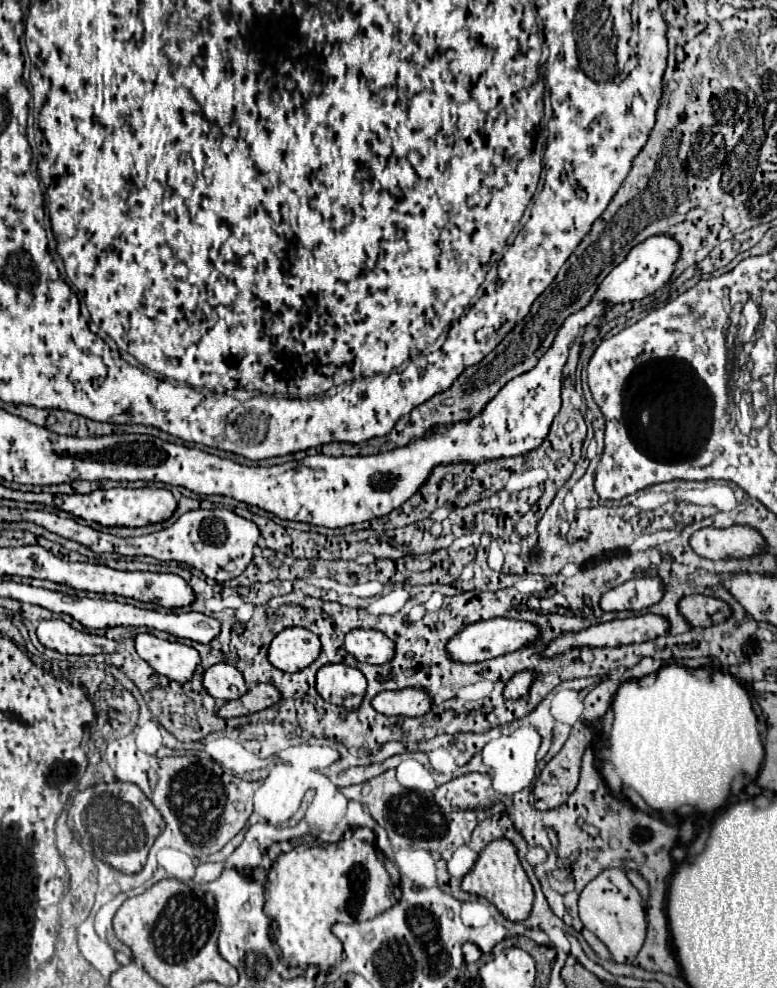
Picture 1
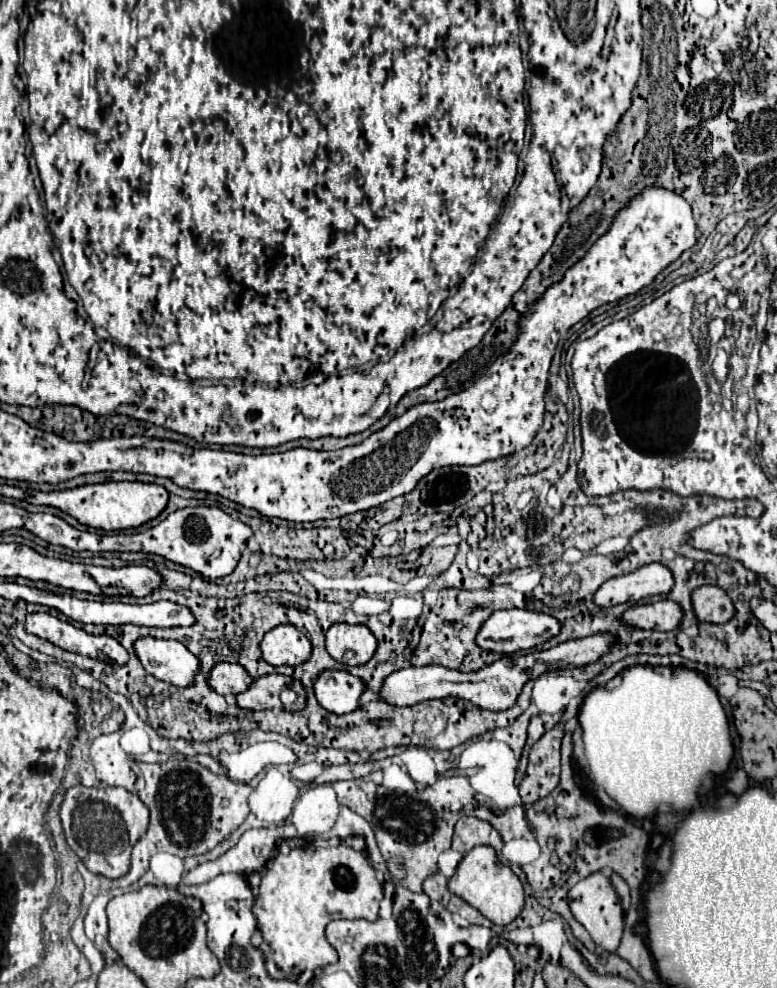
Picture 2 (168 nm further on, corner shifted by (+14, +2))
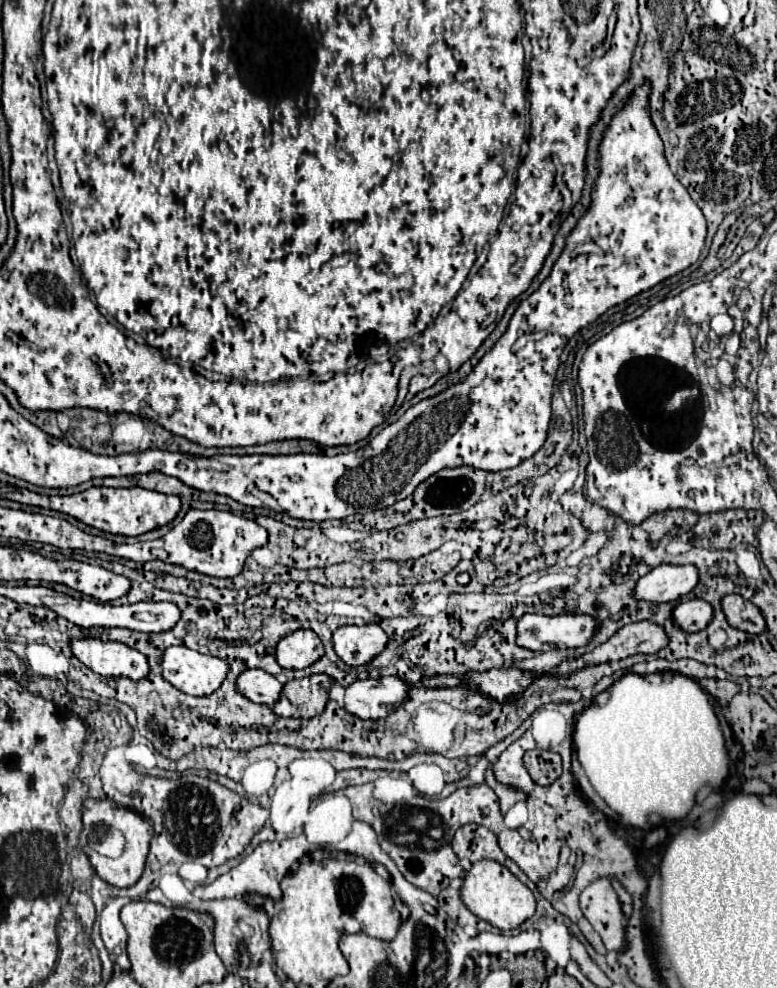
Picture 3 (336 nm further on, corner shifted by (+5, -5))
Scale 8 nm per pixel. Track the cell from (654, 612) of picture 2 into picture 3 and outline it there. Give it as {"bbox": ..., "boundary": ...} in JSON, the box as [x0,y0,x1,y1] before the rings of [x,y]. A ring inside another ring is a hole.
{"bbox":[674,599,714,633],"boundary":[[[704,599],[684,601],[674,609],[674,621],[678,621],[678,625],[682,625],[682,629],[686,629],[688,633],[706,629],[706,625],[712,621],[712,617],[714,617],[712,605]]]}

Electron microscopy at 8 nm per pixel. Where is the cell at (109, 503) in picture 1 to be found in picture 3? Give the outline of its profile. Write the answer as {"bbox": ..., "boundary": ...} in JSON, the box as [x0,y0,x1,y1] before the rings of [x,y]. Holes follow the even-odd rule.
{"bbox":[6,487,180,537],"boundary":[[[90,487],[82,493],[74,495],[54,495],[50,501],[47,496],[31,492],[27,489],[19,489],[6,494],[6,498],[25,505],[40,505],[43,508],[66,513],[70,517],[76,517],[78,521],[92,525],[100,531],[114,533],[114,535],[124,535],[124,537],[136,537],[146,531],[152,531],[156,527],[168,525],[174,521],[174,517],[180,511],[180,499],[176,495],[164,495],[158,491],[142,489],[142,487],[130,487],[130,489],[112,489],[112,487]]]}

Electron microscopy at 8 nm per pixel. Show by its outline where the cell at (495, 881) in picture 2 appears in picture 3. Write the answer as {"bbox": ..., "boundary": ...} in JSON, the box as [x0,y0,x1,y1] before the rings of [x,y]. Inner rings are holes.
{"bbox":[462,861,536,931],"boundary":[[[478,861],[472,865],[472,869],[466,873],[462,889],[462,903],[480,919],[488,921],[492,927],[498,927],[502,931],[516,929],[526,919],[530,919],[536,911],[536,899],[532,891],[516,879],[504,865],[498,865],[496,861]]]}

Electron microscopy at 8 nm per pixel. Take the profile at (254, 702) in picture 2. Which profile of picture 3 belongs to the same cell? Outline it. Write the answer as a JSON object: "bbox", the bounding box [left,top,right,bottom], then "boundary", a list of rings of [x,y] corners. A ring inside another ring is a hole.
{"bbox":[272,673,334,719],"boundary":[[[324,673],[304,679],[290,679],[286,681],[286,693],[282,693],[282,701],[278,701],[278,705],[272,709],[282,717],[310,719],[324,711],[332,685],[334,679]]]}

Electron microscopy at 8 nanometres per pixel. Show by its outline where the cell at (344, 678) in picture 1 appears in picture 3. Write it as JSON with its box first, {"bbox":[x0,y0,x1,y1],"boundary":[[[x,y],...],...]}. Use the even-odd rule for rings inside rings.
{"bbox":[344,675,408,719],"boundary":[[[396,675],[354,681],[346,689],[344,707],[360,719],[380,719],[396,711],[408,699],[408,683]]]}

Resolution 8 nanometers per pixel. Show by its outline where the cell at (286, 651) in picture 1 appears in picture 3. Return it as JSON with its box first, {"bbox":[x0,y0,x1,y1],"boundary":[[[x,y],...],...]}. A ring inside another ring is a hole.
{"bbox":[276,629,324,669],"boundary":[[[298,629],[286,635],[276,647],[276,661],[284,669],[310,667],[322,655],[324,655],[324,645],[320,637],[310,629]]]}

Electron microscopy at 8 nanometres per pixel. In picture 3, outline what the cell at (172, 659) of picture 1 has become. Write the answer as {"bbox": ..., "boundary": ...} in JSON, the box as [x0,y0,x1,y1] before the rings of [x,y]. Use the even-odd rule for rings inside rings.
{"bbox":[162,645,226,695],"boundary":[[[184,645],[166,649],[162,657],[162,677],[186,695],[212,695],[226,679],[226,659],[202,655]]]}

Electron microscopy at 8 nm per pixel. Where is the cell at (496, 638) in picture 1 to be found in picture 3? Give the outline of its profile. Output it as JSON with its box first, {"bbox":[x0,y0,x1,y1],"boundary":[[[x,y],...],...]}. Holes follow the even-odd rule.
{"bbox":[518,613,598,651],"boundary":[[[566,613],[556,617],[524,615],[518,623],[518,645],[532,651],[584,647],[596,635],[598,621],[592,615]]]}

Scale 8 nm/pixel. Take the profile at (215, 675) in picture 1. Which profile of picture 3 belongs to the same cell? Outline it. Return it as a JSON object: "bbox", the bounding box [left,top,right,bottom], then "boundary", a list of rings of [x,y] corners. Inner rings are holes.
{"bbox":[236,669,284,707],"boundary":[[[248,669],[248,671],[244,671],[238,677],[236,685],[238,685],[238,691],[244,697],[248,697],[250,701],[264,703],[264,705],[270,705],[270,707],[274,703],[278,703],[282,687],[284,687],[274,675],[262,671],[262,669]]]}

